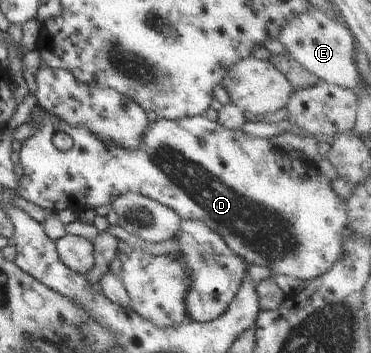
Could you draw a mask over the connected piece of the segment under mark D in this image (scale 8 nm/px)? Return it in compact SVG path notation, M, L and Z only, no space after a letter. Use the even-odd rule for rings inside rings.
M40 105L33 108L30 118L35 134L22 142L20 149L20 166L23 168L23 175L20 176L18 195L42 207L48 212L55 212L62 209L72 209L76 213L82 213L88 209L96 209L100 205L109 207L110 200L114 196L125 194L126 192L141 193L147 198L156 200L163 206L173 209L184 220L198 220L202 224L209 227L213 232L218 233L223 241L236 255L239 255L248 265L260 266L262 269L268 268L272 273L284 274L299 280L313 280L314 278L324 275L332 269L335 261L343 252L343 244L346 240L354 237L355 231L349 224L349 213L346 200L338 196L332 189L332 181L320 170L316 163L300 158L293 158L280 148L270 143L269 140L252 137L242 130L229 130L222 127L218 122L211 121L205 116L183 117L181 120L167 120L159 118L156 123L150 123L146 130L145 136L142 138L141 146L137 150L126 149L118 146L109 146L107 143L100 141L94 134L91 134L83 126L71 126L65 121L59 120L58 117L52 116L51 113L44 111ZM58 131L63 131L66 135L70 135L73 141L72 148L66 151L59 150L54 146L52 137Z

